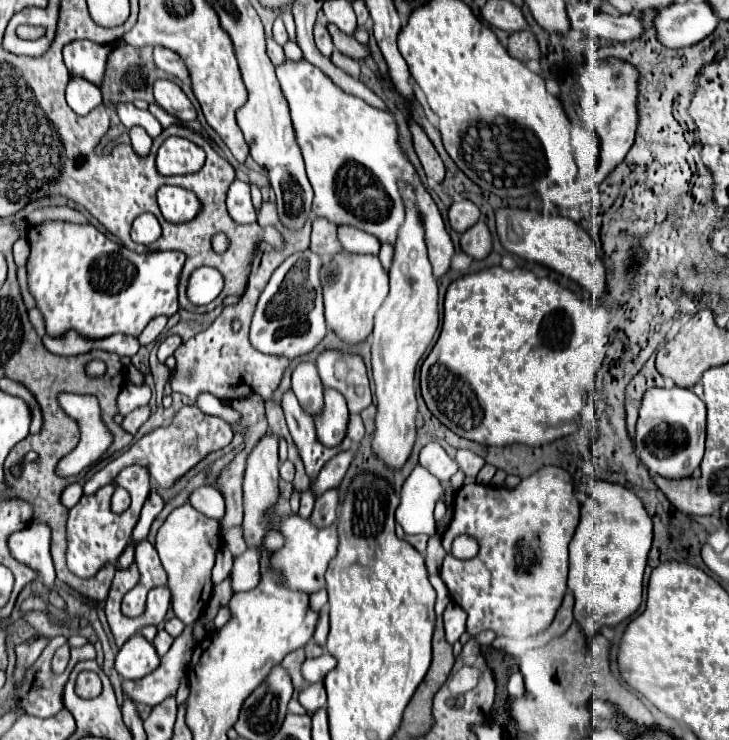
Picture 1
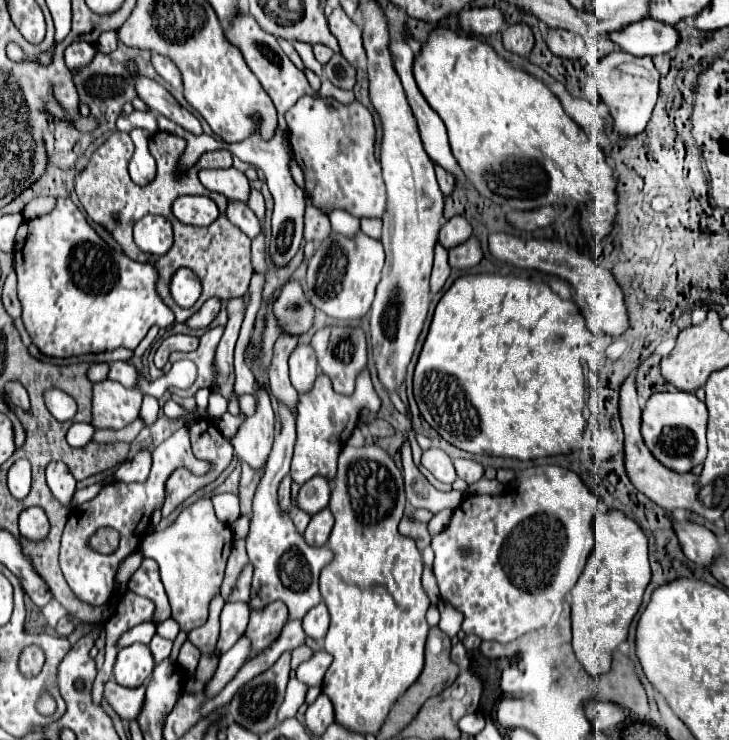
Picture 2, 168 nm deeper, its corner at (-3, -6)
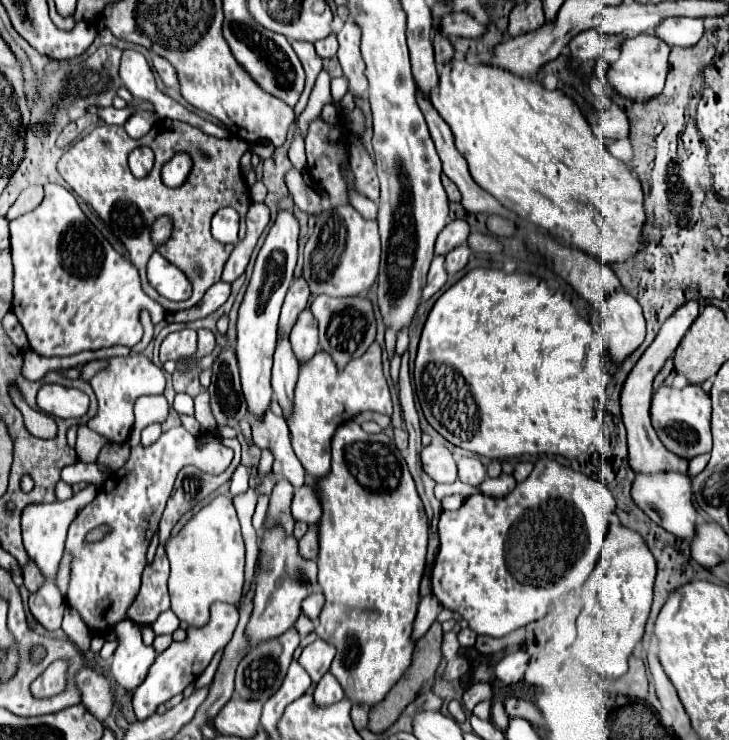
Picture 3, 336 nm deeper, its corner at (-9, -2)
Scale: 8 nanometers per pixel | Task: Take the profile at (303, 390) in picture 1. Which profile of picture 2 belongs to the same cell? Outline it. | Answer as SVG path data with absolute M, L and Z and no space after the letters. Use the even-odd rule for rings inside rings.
M299 343L289 355L289 373L291 383L299 393L305 393L313 387L317 377L317 359L309 343Z

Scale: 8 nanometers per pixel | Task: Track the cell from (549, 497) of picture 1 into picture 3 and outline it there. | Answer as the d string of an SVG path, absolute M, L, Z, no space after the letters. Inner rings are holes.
M539 459L531 475L517 483L507 497L471 495L457 511L443 511L439 517L439 553L431 571L433 595L445 609L459 613L479 635L505 637L507 633L543 619L557 599L579 589L593 573L609 515L615 511L615 497L597 479L591 479L553 459Z

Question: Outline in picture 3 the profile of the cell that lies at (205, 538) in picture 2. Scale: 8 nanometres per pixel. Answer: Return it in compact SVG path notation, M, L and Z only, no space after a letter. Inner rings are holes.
M217 495L209 505L195 513L175 537L169 537L165 553L171 563L171 609L179 621L185 621L193 627L205 625L209 621L211 603L237 603L241 597L245 581L245 543L233 501L227 495Z

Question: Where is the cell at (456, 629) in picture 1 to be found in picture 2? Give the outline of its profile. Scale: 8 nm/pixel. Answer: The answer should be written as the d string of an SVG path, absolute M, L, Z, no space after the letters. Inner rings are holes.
M439 601L437 603L439 607L439 613L441 613L441 621L439 621L439 629L449 635L449 637L455 637L461 629L461 613L457 613L457 609L449 607L445 601Z

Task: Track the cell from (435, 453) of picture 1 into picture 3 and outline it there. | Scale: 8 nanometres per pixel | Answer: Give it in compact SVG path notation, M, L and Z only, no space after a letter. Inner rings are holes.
M431 443L421 451L423 469L437 481L437 483L453 483L457 479L457 465L447 447L441 443Z

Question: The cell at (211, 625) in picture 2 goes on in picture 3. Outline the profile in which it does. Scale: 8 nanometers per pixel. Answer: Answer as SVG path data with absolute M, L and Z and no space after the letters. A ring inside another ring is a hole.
M213 603L211 605L211 619L203 627L189 627L187 629L187 639L181 643L173 643L167 647L161 655L157 655L155 663L151 665L147 679L133 691L133 709L139 721L145 721L155 713L155 709L163 703L167 703L171 697L183 693L183 689L197 679L197 675L203 673L203 669L211 663L213 655L227 645L231 639L235 627L239 621L239 611L235 605L227 603Z

